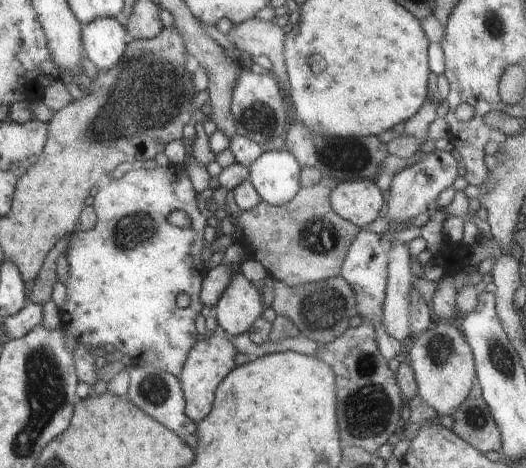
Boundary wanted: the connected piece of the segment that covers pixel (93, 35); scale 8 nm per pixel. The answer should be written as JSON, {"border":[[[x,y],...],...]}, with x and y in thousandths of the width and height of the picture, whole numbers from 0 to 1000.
{"border":[[[184,41],[173,53],[160,53],[163,120],[184,139],[186,152],[203,152],[230,130],[240,105],[238,75],[240,66],[221,41]]]}

